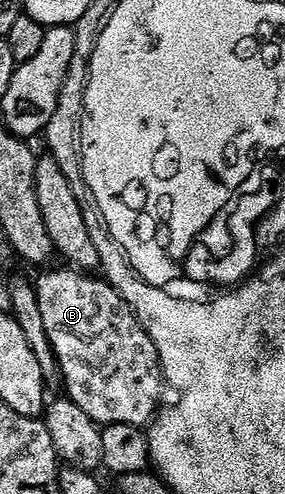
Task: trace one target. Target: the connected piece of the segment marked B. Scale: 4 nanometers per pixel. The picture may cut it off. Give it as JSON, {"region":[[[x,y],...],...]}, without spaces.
{"region":[[[78,269],[66,270],[51,271],[34,284],[42,320],[45,321],[45,331],[52,343],[56,361],[59,362],[62,382],[67,382],[66,398],[81,405],[81,409],[89,413],[94,423],[124,423],[146,428],[160,410],[159,398],[163,395],[163,386],[165,387],[163,366],[157,345],[153,345],[153,337],[143,328],[135,310],[106,278]]]}

